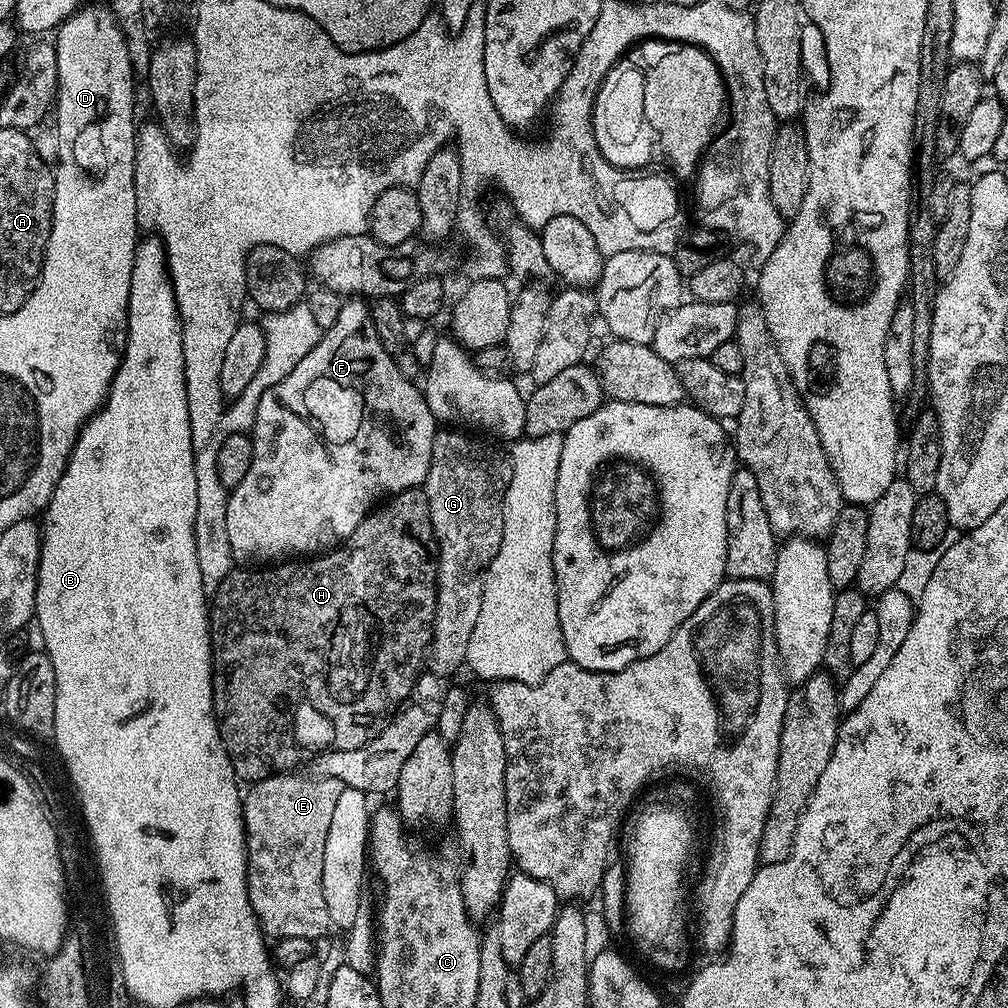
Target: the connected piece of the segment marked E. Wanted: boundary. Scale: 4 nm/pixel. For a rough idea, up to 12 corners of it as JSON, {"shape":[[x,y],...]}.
{"shape":[[277,774],[243,793],[265,937],[330,929],[322,854],[344,783]]}

